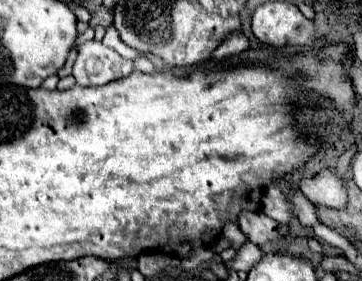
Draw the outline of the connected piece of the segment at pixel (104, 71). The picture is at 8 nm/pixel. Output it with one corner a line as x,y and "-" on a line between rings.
88,40
78,46
74,78
80,86
102,86
106,82
126,78
134,72
134,62
122,58
116,50
98,40

